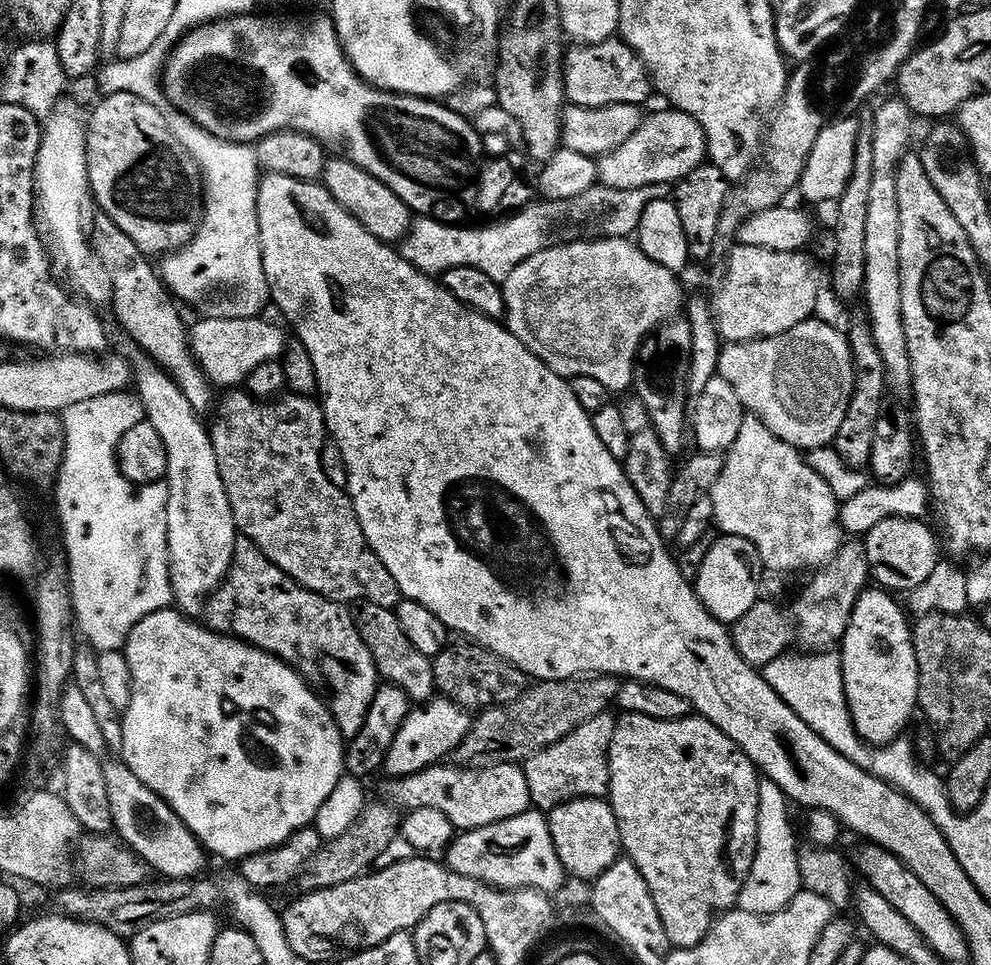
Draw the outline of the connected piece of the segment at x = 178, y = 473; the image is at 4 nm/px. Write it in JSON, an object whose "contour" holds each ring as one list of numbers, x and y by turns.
{"contour":[[136,354,132,364,135,395,143,402,147,423,158,430,158,438,162,438,168,455,166,483,170,502,166,522,172,598,175,607,185,616,200,618,208,607,208,600,228,576,234,558,238,529,230,510,230,498,218,470,218,454,209,429,206,424,204,428,200,421,203,419,192,409,190,402,186,402,186,394,178,390,163,368,146,356]]}

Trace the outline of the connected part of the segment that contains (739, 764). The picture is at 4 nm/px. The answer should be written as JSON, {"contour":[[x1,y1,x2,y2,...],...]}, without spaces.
{"contour":[[642,714,621,715,616,721,614,742,608,744,608,761,612,777,607,799,618,818,623,851,626,853,627,859,631,860,632,865,642,874,642,878,646,878,646,886,652,891,654,906,658,906,662,926,666,926,669,945,673,949,698,946,708,938,708,931,712,929,714,917,735,909,739,905,740,891,754,866,758,846,758,794,760,793,761,773,751,758,725,732,720,732,718,726,714,726,699,714,693,714,685,720,675,720,674,722,662,722,654,718,646,718]]}

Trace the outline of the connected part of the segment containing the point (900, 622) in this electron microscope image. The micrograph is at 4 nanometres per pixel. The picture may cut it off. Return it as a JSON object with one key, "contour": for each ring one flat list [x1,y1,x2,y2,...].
{"contour":[[869,587,858,598,842,641,848,709,860,739,873,746,901,739,904,727,911,722,912,715,917,715,920,702,918,658,912,641,914,628,896,600,895,595,879,587]]}

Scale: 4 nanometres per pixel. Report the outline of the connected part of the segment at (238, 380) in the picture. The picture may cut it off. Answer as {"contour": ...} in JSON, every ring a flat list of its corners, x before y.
{"contour":[[208,316,203,319,196,325,191,325,190,343,197,364,217,389,232,390,243,385,250,378,250,374,254,374,254,370,258,370,260,366,268,362,280,360,284,349,290,343,289,337,284,337,285,329,271,324,268,318,235,320,221,316]]}

